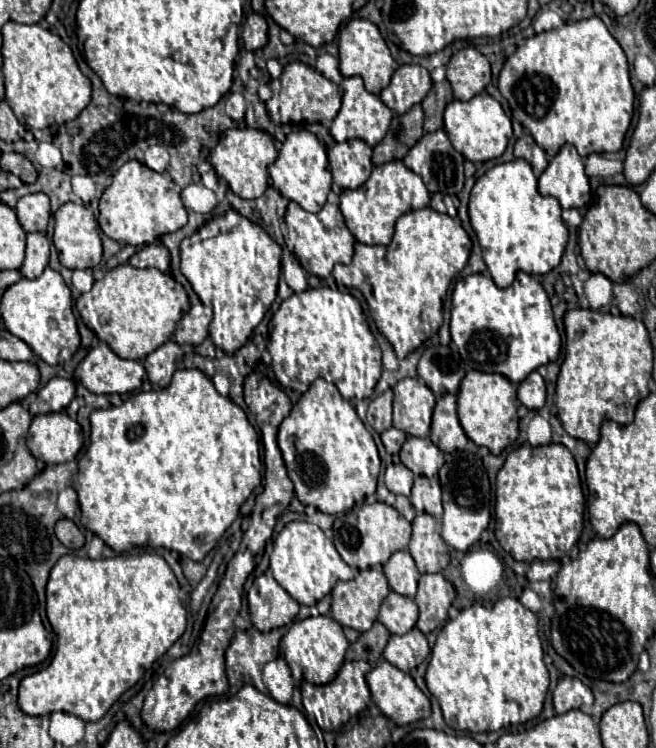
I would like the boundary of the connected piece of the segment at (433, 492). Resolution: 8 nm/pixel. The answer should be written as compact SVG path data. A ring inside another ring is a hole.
M417 475L413 481L413 493L411 493L411 503L419 513L429 513L433 517L441 517L441 489L435 479Z

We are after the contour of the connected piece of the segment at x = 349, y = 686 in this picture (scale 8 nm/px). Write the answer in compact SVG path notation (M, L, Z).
M345 661L343 667L337 671L335 679L327 685L311 685L306 681L301 683L302 704L305 712L313 712L318 726L323 731L335 732L339 730L353 715L361 713L369 701L371 693L365 683L365 675L371 671L371 665L367 661Z

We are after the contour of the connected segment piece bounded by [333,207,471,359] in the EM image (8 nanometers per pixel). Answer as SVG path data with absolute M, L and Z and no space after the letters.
M425 207L425 209L409 211L397 219L395 237L387 247L357 243L351 265L335 265L333 277L339 285L355 287L365 295L377 329L393 345L397 357L403 359L407 351L417 349L425 339L429 339L435 331L439 331L443 321L443 297L447 295L453 275L457 275L467 265L469 253L471 253L471 239L461 227L461 223L449 215Z

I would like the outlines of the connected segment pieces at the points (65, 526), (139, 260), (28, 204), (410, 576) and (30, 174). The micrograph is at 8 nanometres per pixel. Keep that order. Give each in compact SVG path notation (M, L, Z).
M59 519L59 523L55 525L55 535L71 551L83 547L83 543L85 543L83 533L77 529L77 525L71 519Z
M161 243L145 245L129 259L129 263L133 267L155 267L159 271L167 271L169 269L169 261L171 261L171 255L169 255L167 247L161 245Z
M31 193L25 195L17 201L17 219L21 223L21 227L29 233L29 231L41 231L45 233L49 217L51 217L51 209L49 209L49 199L43 193Z
M395 551L395 555L391 555L391 559L383 565L383 571L387 575L389 587L395 593L401 593L405 597L415 597L421 573L417 571L409 551Z
M3 153L1 169L17 175L23 183L35 183L37 181L37 171L35 171L33 163L21 153Z

